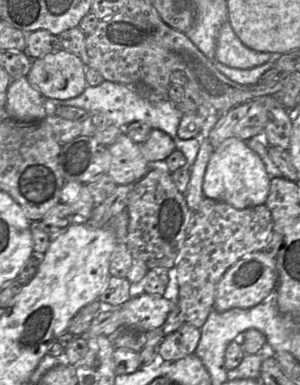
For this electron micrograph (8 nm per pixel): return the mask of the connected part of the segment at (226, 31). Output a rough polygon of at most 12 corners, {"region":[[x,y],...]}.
{"region":[[229,21],[220,29],[215,59],[237,69],[271,61],[246,47]]}

